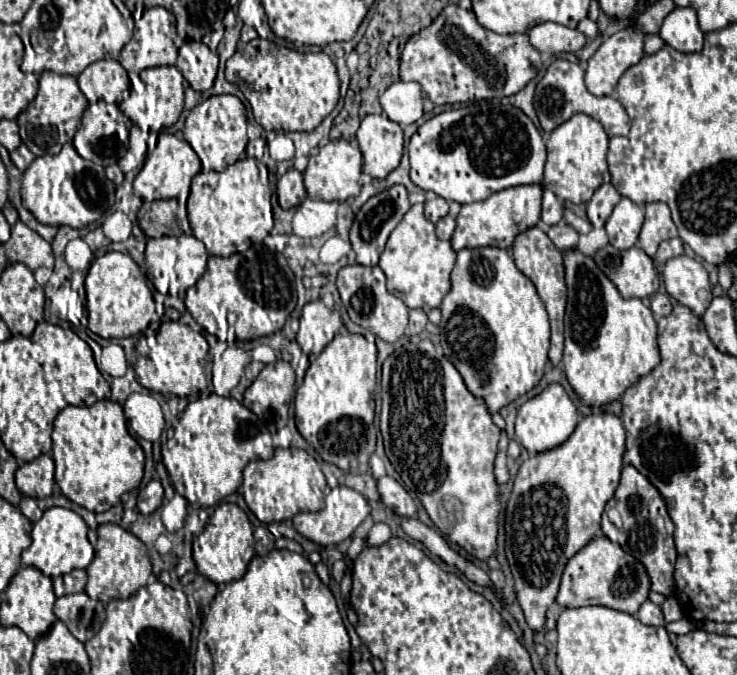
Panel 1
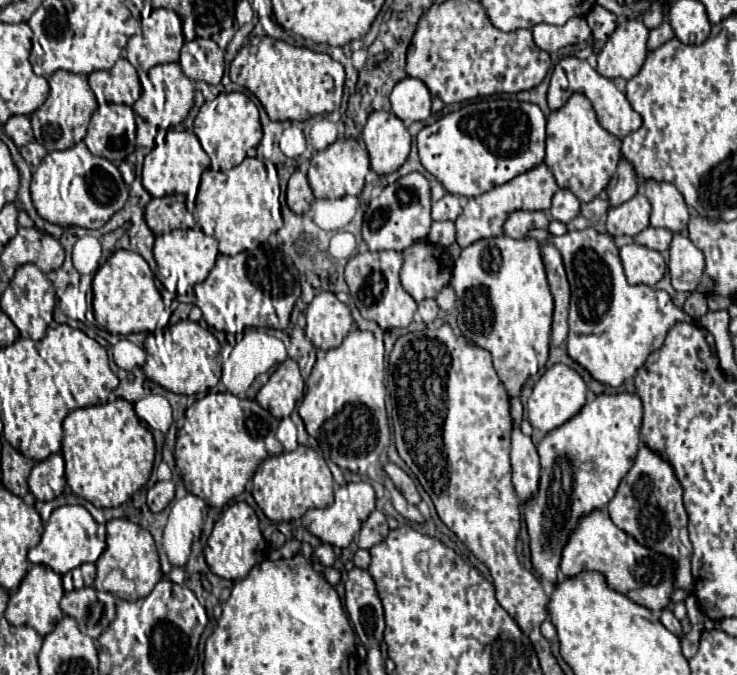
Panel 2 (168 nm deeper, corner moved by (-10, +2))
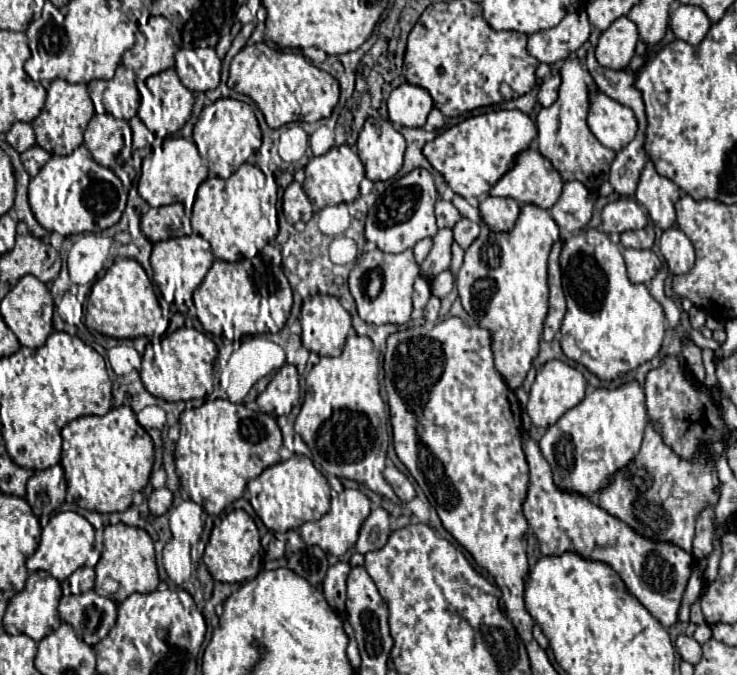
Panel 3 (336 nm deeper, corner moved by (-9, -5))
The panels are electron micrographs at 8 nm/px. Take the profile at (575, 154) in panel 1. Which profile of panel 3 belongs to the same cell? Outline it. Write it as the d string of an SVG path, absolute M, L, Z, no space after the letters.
M567 58L561 68L561 88L559 98L553 106L541 108L537 114L537 148L561 174L563 182L579 180L589 190L599 190L603 182L609 180L609 166L615 158L615 152L605 148L587 126L587 92L595 88L593 78L587 70L581 68L577 58Z

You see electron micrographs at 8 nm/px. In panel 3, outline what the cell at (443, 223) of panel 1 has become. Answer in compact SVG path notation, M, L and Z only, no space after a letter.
M441 228L433 236L433 248L425 262L421 264L421 274L435 278L439 272L447 270L451 264L451 244L453 244L453 232L449 228Z

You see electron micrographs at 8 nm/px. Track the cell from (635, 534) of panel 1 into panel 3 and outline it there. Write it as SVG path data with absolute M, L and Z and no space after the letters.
M649 424L645 430L645 438L641 444L641 452L637 458L625 468L619 470L613 482L599 492L599 506L605 508L609 514L625 522L629 528L633 528L643 538L649 538L653 542L669 542L685 552L691 552L693 548L693 534L695 534L695 518L707 504L717 504L719 500L719 480L713 460L709 460L707 454L701 456L697 462L687 462L675 456L675 452L661 440L661 436L653 430Z

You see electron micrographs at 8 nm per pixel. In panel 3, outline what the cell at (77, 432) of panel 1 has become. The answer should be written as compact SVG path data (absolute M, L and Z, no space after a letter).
M129 406L111 408L105 416L81 416L69 422L63 432L61 466L67 492L75 502L93 512L123 512L131 506L133 494L143 490L153 468L153 440L137 422Z

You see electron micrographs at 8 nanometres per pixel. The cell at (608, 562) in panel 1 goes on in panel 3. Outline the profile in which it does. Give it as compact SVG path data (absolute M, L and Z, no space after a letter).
M523 432L523 450L529 462L529 490L523 502L523 514L533 528L539 548L543 556L561 556L567 552L575 552L585 560L603 562L611 566L621 580L625 582L627 590L665 626L677 622L677 610L681 606L683 590L687 586L693 556L673 544L667 542L651 542L643 536L635 534L625 522L613 518L603 508L593 504L589 498L579 494L565 494L559 492L553 484L551 468L543 458L535 440Z

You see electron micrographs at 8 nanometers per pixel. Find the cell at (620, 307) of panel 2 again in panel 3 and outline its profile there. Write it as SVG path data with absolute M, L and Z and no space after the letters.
M583 230L581 234L567 236L561 240L561 272L563 290L567 300L567 314L561 326L561 348L569 360L583 364L601 380L617 380L637 366L649 362L659 354L665 336L665 312L663 306L649 294L647 286L631 284L627 278L625 262L617 244L609 240L607 234L599 230Z

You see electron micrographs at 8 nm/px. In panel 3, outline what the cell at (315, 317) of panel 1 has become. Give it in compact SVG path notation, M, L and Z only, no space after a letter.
M315 296L303 304L301 326L307 350L319 356L339 356L351 330L351 316L335 296Z

